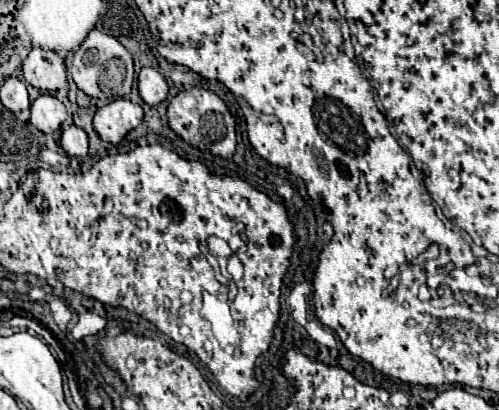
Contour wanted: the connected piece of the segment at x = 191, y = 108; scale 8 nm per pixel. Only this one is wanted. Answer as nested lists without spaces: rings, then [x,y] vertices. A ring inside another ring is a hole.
[[[193,87],[175,95],[167,107],[167,123],[175,135],[179,135],[185,143],[201,151],[209,151],[223,159],[231,157],[235,151],[235,119],[229,113],[229,109],[225,109],[225,103],[207,89]]]

